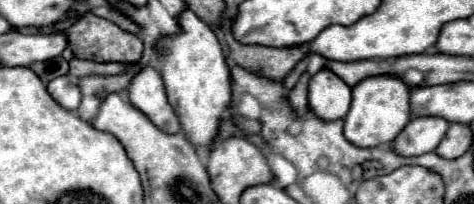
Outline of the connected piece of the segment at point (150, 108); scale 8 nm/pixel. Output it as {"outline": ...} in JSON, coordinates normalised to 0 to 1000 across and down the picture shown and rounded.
{"outline":[[[302,324],[268,422],[272,500],[293,529],[335,637],[352,657],[373,657],[382,637],[378,578],[361,510],[352,500],[348,422],[340,363],[319,333]]]}

